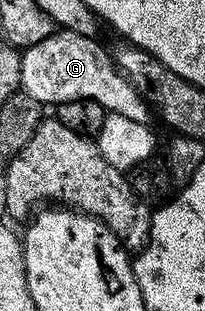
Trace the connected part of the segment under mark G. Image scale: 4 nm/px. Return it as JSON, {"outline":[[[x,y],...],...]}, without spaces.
{"outline":[[[58,28],[42,42],[21,53],[20,88],[45,107],[56,107],[68,101],[93,101],[109,113],[148,122],[151,117],[149,106],[122,75],[114,58],[110,54],[108,57],[97,43],[92,37]]]}

